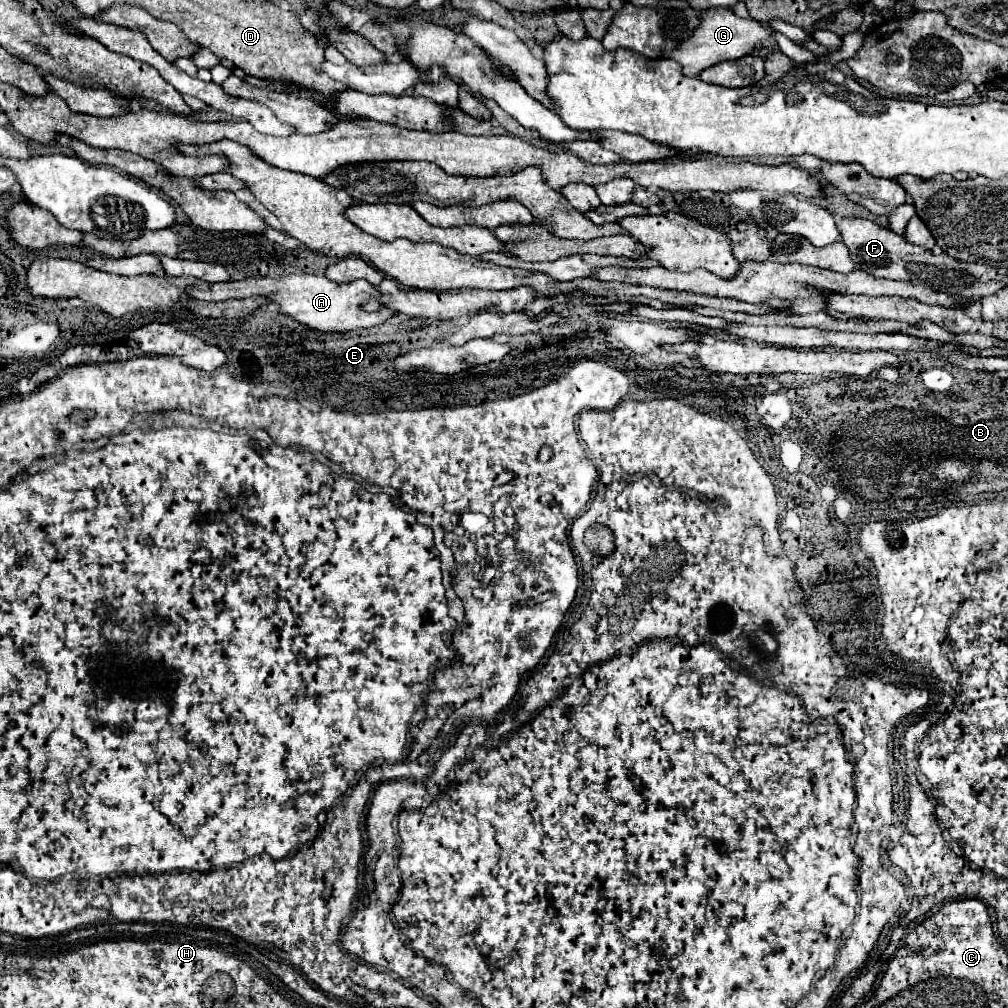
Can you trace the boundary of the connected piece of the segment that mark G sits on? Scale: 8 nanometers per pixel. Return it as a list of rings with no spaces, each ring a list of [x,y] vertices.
[[[717,7],[717,9],[701,11],[701,25],[697,27],[697,31],[693,31],[689,39],[679,43],[679,47],[671,51],[667,59],[677,61],[683,69],[683,75],[699,77],[699,73],[707,67],[713,67],[723,61],[735,61],[743,55],[749,55],[757,43],[761,43],[771,35],[773,35],[773,29],[769,25],[761,25],[759,21],[753,21],[753,19],[741,19],[731,9]]]

